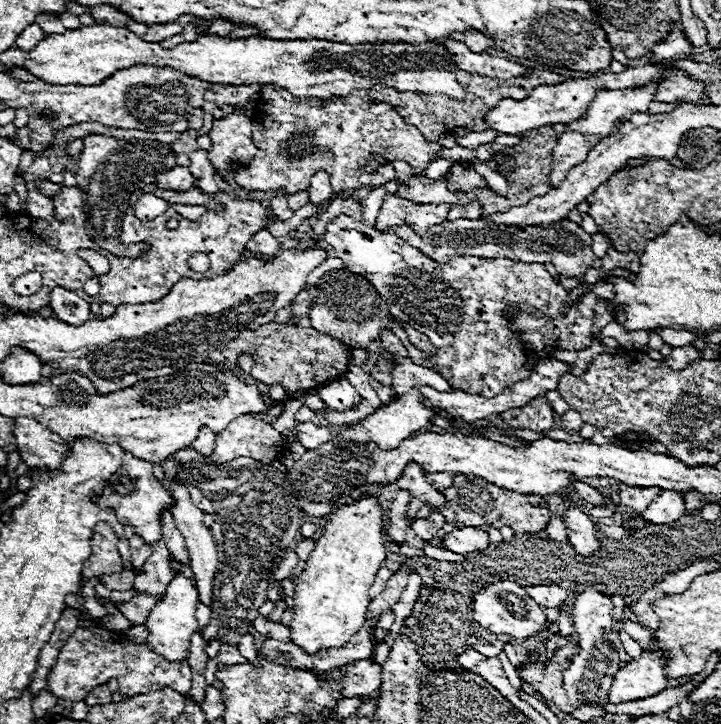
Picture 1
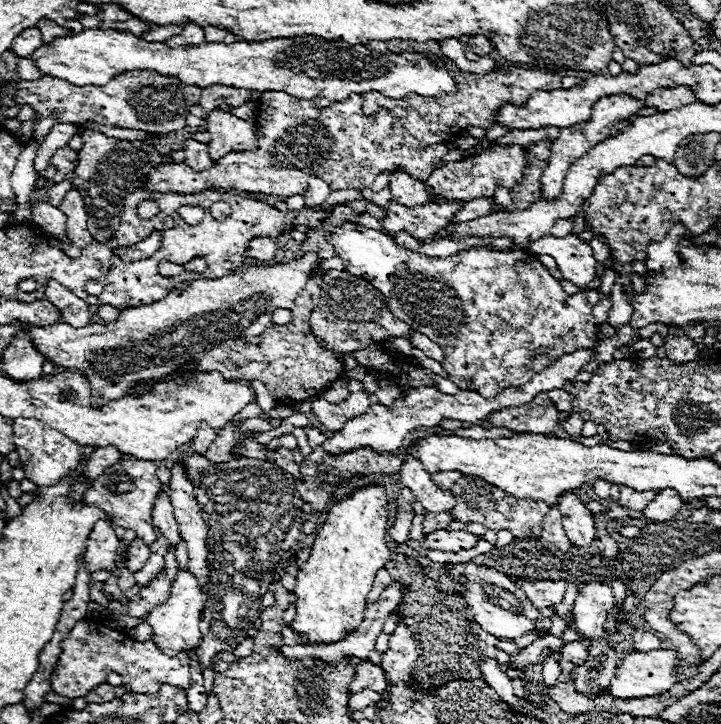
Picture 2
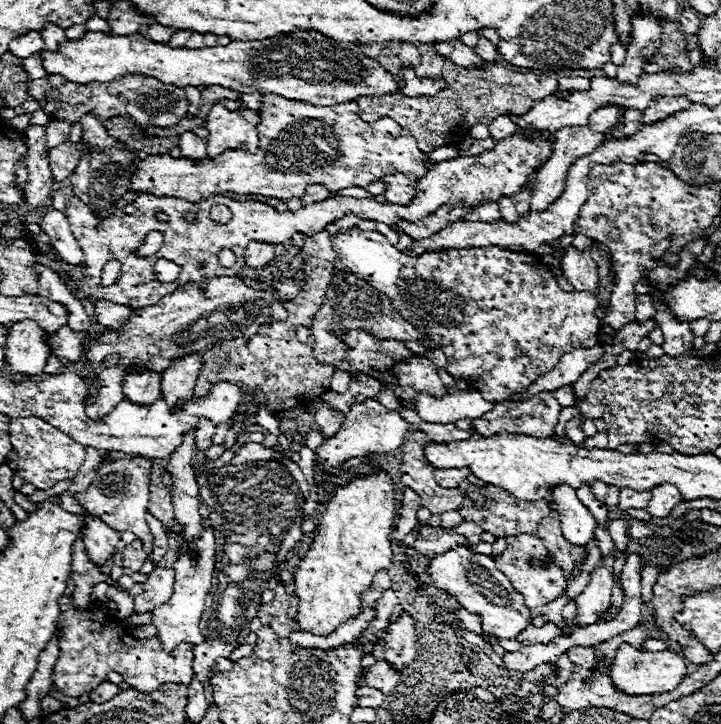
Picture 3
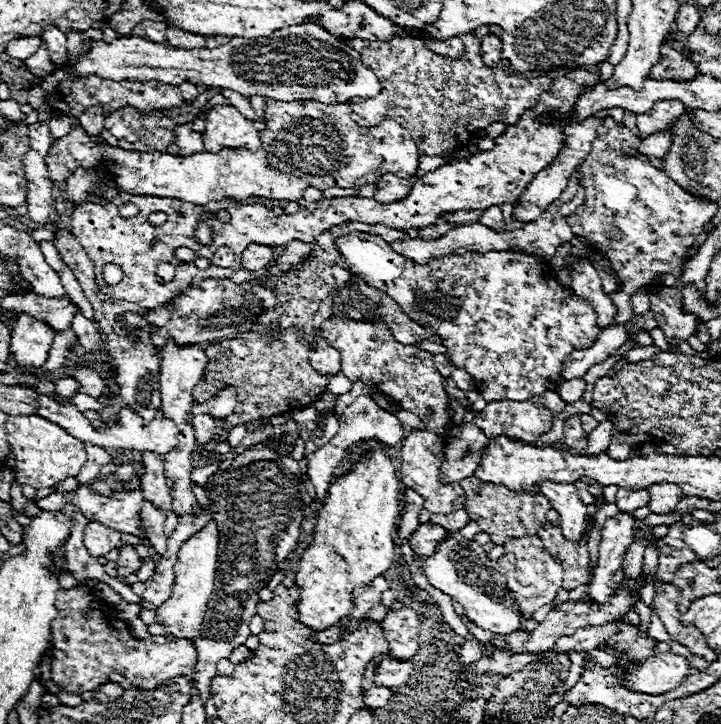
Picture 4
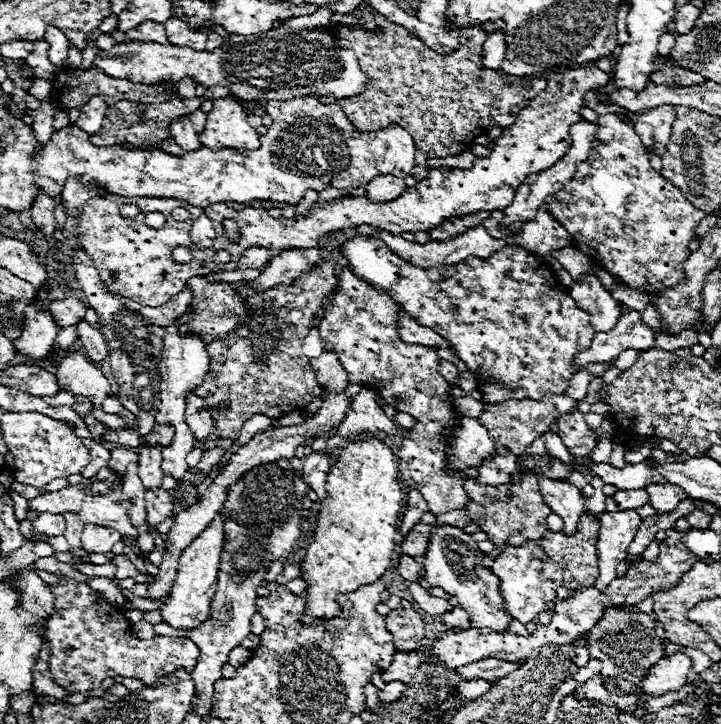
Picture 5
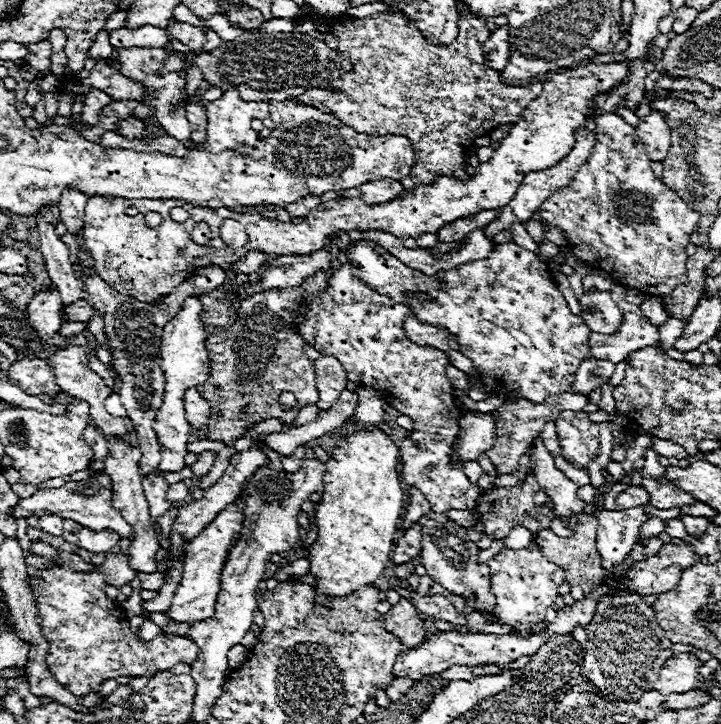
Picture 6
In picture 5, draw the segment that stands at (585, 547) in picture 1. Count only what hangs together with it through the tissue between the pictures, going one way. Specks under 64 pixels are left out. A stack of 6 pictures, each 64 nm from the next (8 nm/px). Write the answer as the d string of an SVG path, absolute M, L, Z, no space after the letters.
M538 474L538 484L546 506L564 520L564 532L574 534L578 518L586 512L586 500L580 490L568 480L554 480L544 474Z

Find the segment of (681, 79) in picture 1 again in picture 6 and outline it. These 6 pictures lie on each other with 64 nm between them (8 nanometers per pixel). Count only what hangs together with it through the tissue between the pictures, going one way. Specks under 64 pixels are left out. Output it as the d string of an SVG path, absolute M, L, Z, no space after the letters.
M654 110L642 118L636 126L636 134L644 140L644 144L648 146L648 156L654 162L662 162L670 150L670 130L666 120L656 114Z

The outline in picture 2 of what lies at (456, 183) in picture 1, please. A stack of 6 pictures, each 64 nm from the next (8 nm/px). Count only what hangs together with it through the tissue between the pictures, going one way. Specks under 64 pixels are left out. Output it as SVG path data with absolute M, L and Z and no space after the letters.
M510 144L510 146L496 146L480 156L468 156L456 162L448 162L446 166L434 170L426 184L426 192L432 196L442 196L446 200L462 200L470 202L474 198L494 198L496 186L504 186L512 190L514 186L520 184L524 176L524 168L528 166L526 158L526 148L520 144Z

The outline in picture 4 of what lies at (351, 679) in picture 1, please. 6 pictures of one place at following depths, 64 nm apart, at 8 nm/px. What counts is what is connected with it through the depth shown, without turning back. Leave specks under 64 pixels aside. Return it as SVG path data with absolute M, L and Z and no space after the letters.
M392 656L382 658L376 674L374 674L374 684L376 686L406 686L414 672L414 660L396 660Z

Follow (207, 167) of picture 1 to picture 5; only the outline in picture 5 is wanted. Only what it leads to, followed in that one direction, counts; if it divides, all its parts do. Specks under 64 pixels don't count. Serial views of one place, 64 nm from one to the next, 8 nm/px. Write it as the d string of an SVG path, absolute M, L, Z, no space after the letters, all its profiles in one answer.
M176 118L170 122L170 136L188 152L188 150L196 150L200 148L200 140L198 134L192 128L192 122L188 118Z

